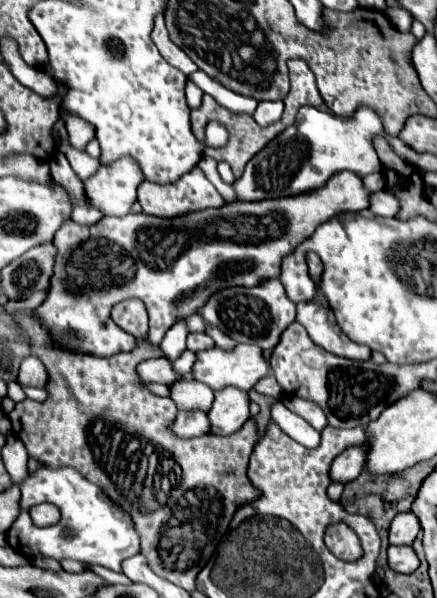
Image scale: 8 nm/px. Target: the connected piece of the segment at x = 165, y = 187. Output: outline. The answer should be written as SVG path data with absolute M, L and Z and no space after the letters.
M194 166L190 172L186 172L172 184L156 184L144 180L138 186L138 202L142 204L144 214L164 216L164 218L180 216L180 212L192 212L200 208L218 208L220 204L224 204L222 196L216 192L216 188L210 184L210 180L204 176L204 172L198 166Z

